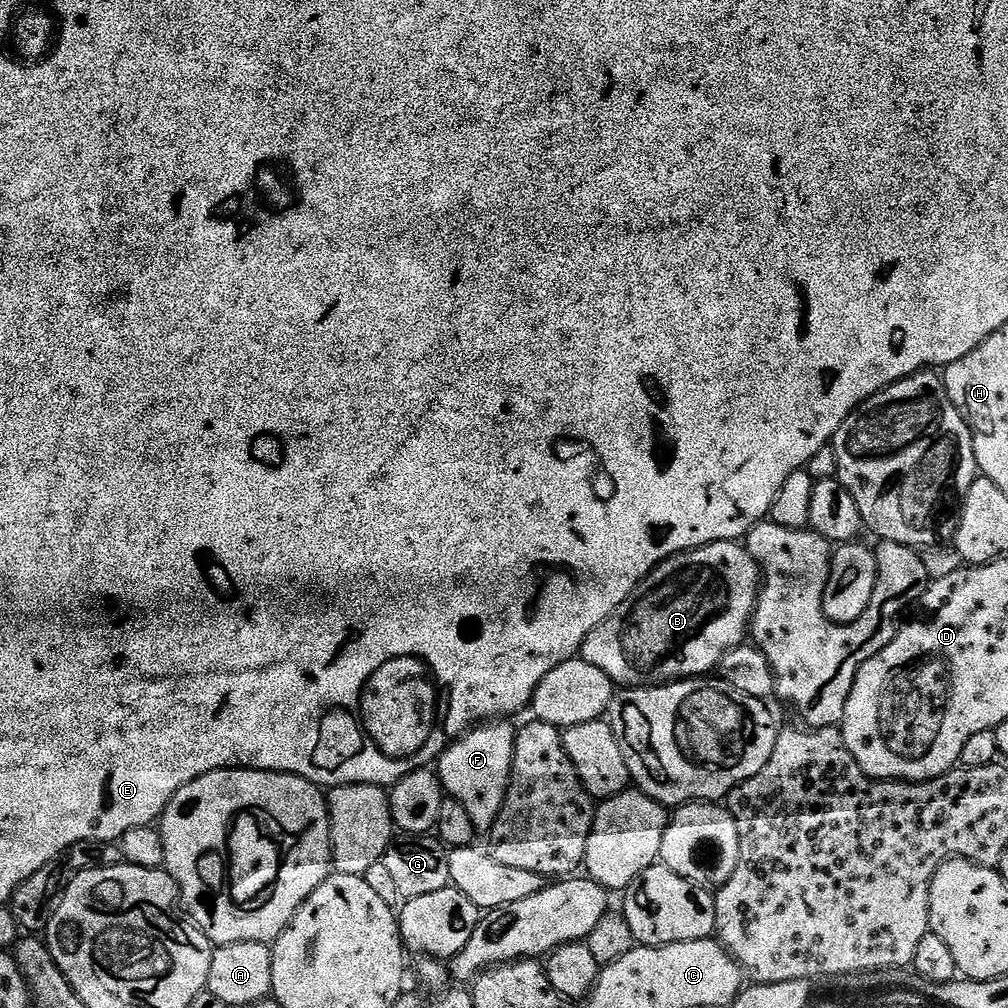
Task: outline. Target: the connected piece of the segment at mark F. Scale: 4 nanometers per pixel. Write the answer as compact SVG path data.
M497 718L469 728L444 749L444 753L434 764L445 793L451 799L462 802L466 814L470 814L470 822L474 822L477 833L480 834L491 833L508 796L517 734L517 729L508 724L511 723Z

